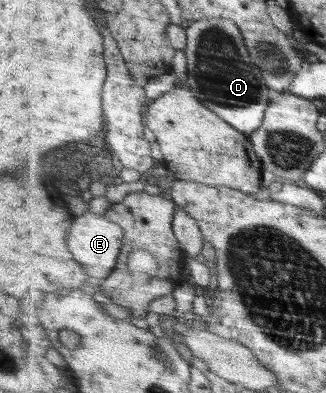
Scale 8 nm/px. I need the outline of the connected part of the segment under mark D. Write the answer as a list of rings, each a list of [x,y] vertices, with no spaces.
[[[201,19],[195,21],[188,28],[188,46],[186,52],[189,62],[189,75],[187,81],[195,91],[195,97],[200,98],[209,109],[215,111],[229,121],[233,127],[237,127],[241,133],[253,136],[257,129],[260,129],[264,124],[266,113],[269,106],[272,104],[271,97],[269,97],[268,81],[257,62],[253,61],[251,51],[245,41],[243,31],[239,29],[237,21],[233,19]]]

